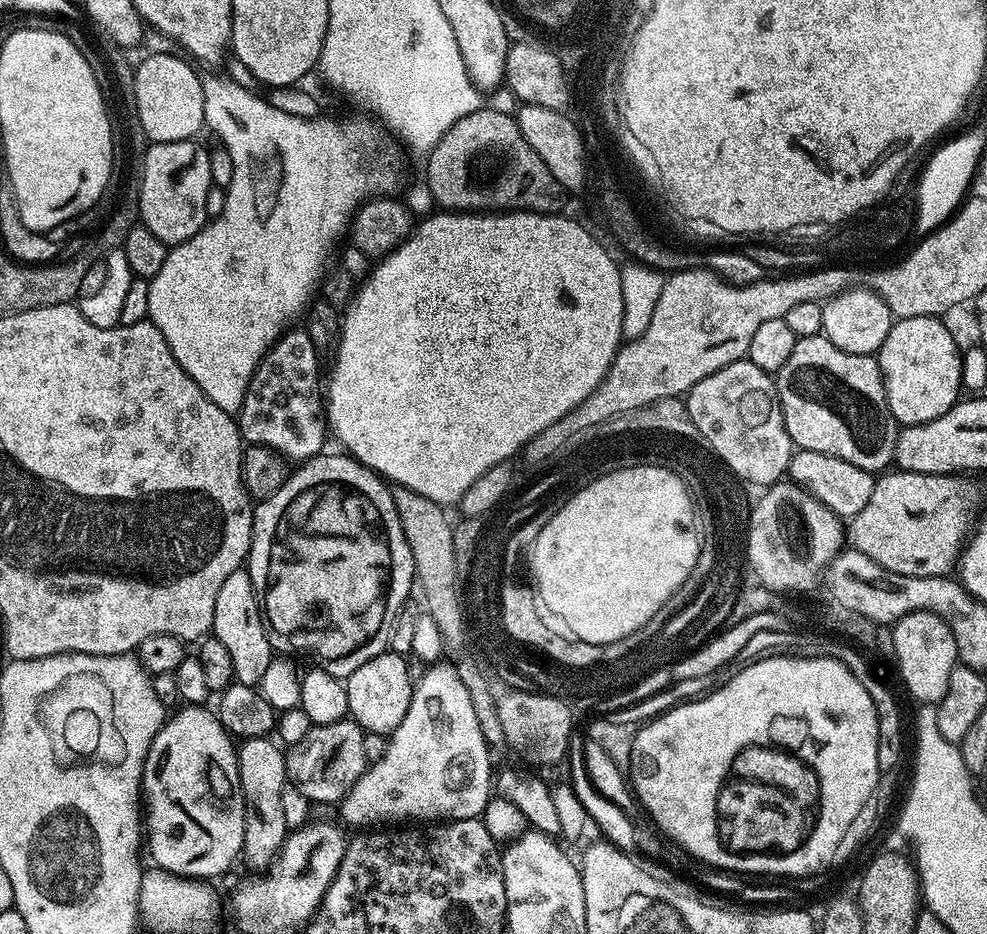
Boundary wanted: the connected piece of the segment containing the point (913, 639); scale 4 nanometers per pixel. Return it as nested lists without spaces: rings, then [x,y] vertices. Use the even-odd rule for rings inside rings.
[[[911,612],[891,625],[894,638],[894,664],[900,667],[900,676],[908,692],[916,700],[935,706],[946,694],[950,674],[958,666],[954,634],[940,618],[930,612]]]

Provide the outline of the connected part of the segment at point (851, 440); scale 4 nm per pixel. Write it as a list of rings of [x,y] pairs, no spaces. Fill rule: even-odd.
[[[823,334],[802,336],[796,341],[794,354],[786,358],[786,366],[775,373],[774,379],[776,393],[780,395],[784,425],[797,449],[834,454],[834,458],[842,458],[842,462],[854,462],[854,466],[862,466],[862,470],[873,474],[883,473],[895,461],[898,425],[888,405],[880,362],[875,355],[863,356],[838,350],[838,346],[834,346],[834,342],[830,342]]]

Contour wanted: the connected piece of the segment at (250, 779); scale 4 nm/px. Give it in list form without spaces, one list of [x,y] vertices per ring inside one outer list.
[[[263,736],[253,740],[245,740],[238,748],[240,789],[244,795],[244,851],[242,860],[245,860],[252,868],[271,869],[277,863],[277,857],[280,855],[280,852],[283,851],[284,840],[290,831],[288,812],[284,809],[284,784],[286,788],[286,785],[289,783],[286,762],[284,761],[285,755],[285,749],[275,739]]]

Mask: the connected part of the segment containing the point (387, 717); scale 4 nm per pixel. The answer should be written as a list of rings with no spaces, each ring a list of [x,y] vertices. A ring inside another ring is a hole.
[[[385,650],[370,662],[360,664],[354,674],[346,678],[348,690],[348,710],[351,719],[355,720],[365,732],[379,732],[391,734],[406,718],[406,710],[410,710],[412,689],[414,687],[414,672],[408,669],[403,655],[391,650]]]

